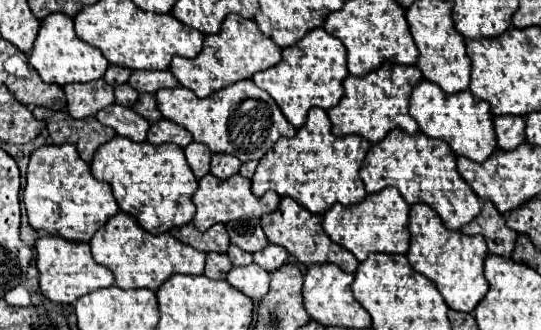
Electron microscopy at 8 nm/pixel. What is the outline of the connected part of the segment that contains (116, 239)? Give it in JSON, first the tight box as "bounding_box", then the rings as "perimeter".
{"bounding_box":[89,211,205,291],"perimeter":[[[117,211],[117,215],[109,217],[107,223],[93,235],[89,245],[93,259],[99,265],[111,269],[111,273],[115,275],[115,285],[121,289],[149,287],[155,291],[163,281],[167,281],[175,273],[201,275],[205,267],[205,253],[189,247],[187,243],[181,243],[169,233],[161,235],[147,233],[125,211]]]}

